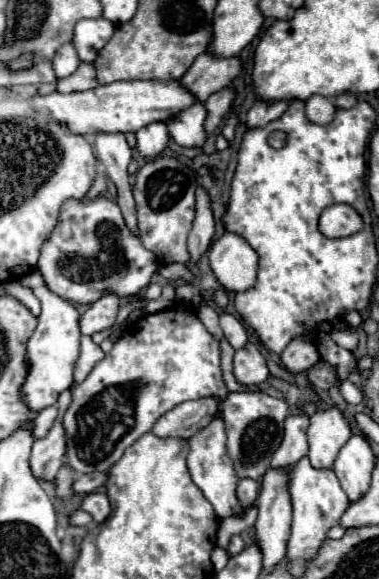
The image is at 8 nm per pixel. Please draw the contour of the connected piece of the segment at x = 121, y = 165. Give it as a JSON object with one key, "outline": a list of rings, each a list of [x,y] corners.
{"outline":[[[99,133],[95,135],[95,157],[105,165],[109,179],[117,185],[117,205],[123,211],[123,217],[137,233],[137,219],[135,219],[135,199],[129,185],[127,165],[131,161],[131,147],[123,133]]]}

